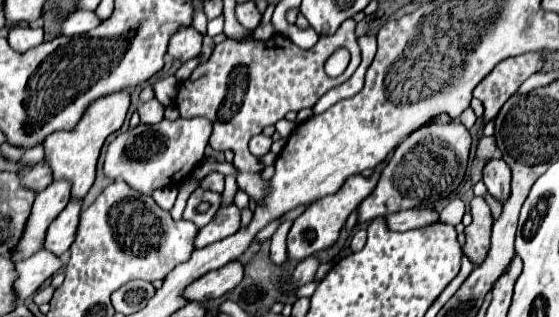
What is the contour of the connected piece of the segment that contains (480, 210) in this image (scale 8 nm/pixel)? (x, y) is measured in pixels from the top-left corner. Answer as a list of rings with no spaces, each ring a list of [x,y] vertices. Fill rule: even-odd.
[[[475,197],[471,201],[471,215],[473,215],[473,223],[465,227],[467,243],[463,245],[463,251],[473,263],[481,263],[489,249],[489,237],[493,227],[493,217],[483,197]]]

